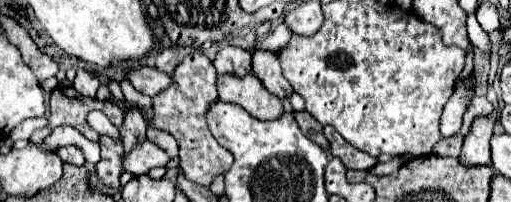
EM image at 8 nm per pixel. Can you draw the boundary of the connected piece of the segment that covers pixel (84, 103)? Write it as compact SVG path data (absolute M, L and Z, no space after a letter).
M72 86L70 88L56 88L52 92L52 98L50 98L50 112L52 112L52 116L50 116L48 128L34 132L30 136L30 140L34 144L42 144L46 134L62 124L62 126L72 126L88 140L98 142L100 134L89 134L89 127L84 127L86 116L92 110L100 110L106 115L114 115L114 108L120 108L117 102L110 105L109 103L104 104L104 102L97 99L84 98L84 96L76 94L76 90L72 90Z

